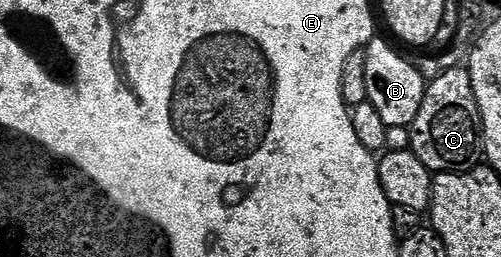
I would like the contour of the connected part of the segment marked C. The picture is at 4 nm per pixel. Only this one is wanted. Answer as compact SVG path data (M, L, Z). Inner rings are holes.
M466 66L451 67L427 83L421 109L410 125L411 147L432 173L470 171L481 159L483 137L479 122L479 106L473 93L473 81Z

